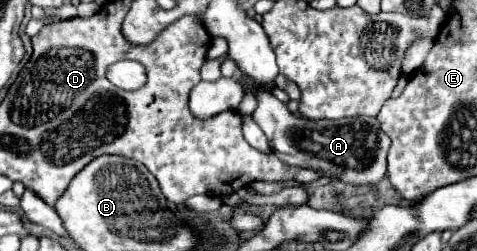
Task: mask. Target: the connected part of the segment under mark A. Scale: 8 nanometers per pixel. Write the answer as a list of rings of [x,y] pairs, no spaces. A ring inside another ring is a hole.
[[[237,72],[237,80],[243,80],[255,90],[257,108],[253,112],[255,122],[265,132],[271,150],[291,166],[311,168],[323,176],[339,178],[349,184],[377,184],[387,172],[387,152],[391,140],[381,132],[379,120],[371,116],[341,118],[341,120],[309,120],[289,112],[287,104],[277,100],[271,90],[253,84],[247,76]]]

